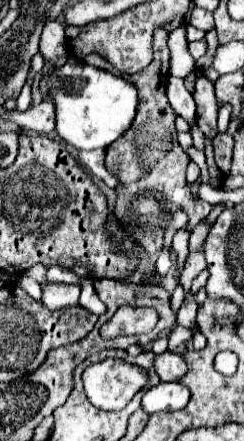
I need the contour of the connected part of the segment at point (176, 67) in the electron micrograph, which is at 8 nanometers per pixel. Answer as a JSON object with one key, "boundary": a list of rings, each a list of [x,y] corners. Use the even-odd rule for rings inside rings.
{"boundary":[[[186,23],[180,25],[178,29],[170,31],[170,39],[168,39],[168,45],[170,45],[169,75],[182,79],[193,71],[196,63],[190,57],[184,29],[186,29]]]}

